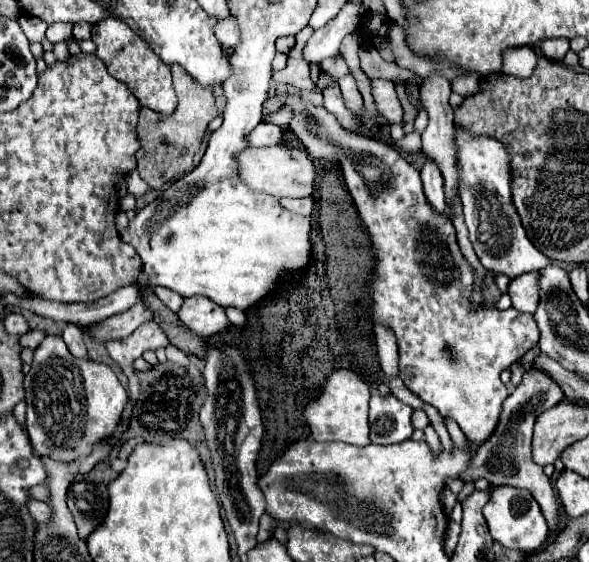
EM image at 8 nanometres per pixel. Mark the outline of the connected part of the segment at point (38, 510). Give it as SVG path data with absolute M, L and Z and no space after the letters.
M31 499L31 501L29 501L29 511L31 511L31 515L35 517L37 523L49 523L49 521L53 519L53 515L51 515L53 509L47 507L45 501L35 501L35 499Z

